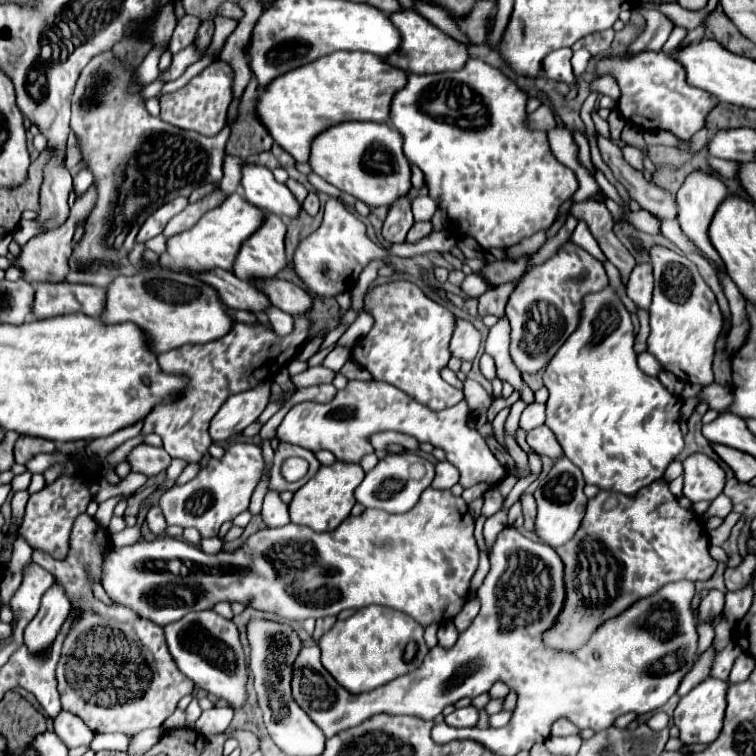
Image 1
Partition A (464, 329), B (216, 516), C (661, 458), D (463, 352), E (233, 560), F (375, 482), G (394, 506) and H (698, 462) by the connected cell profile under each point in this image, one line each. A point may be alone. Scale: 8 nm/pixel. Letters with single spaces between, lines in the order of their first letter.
A D
B
C
E
F G
H

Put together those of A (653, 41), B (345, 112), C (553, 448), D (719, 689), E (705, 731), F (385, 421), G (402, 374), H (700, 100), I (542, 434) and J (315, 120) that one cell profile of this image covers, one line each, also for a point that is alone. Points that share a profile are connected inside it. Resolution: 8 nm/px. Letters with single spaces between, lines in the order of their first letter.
A
B J
C I
D E
F
G
H

